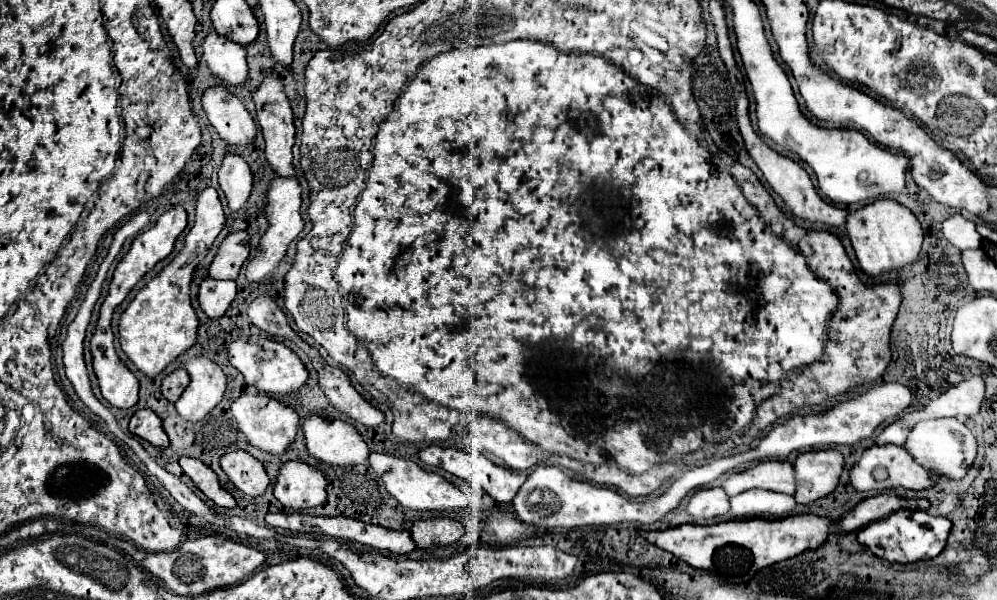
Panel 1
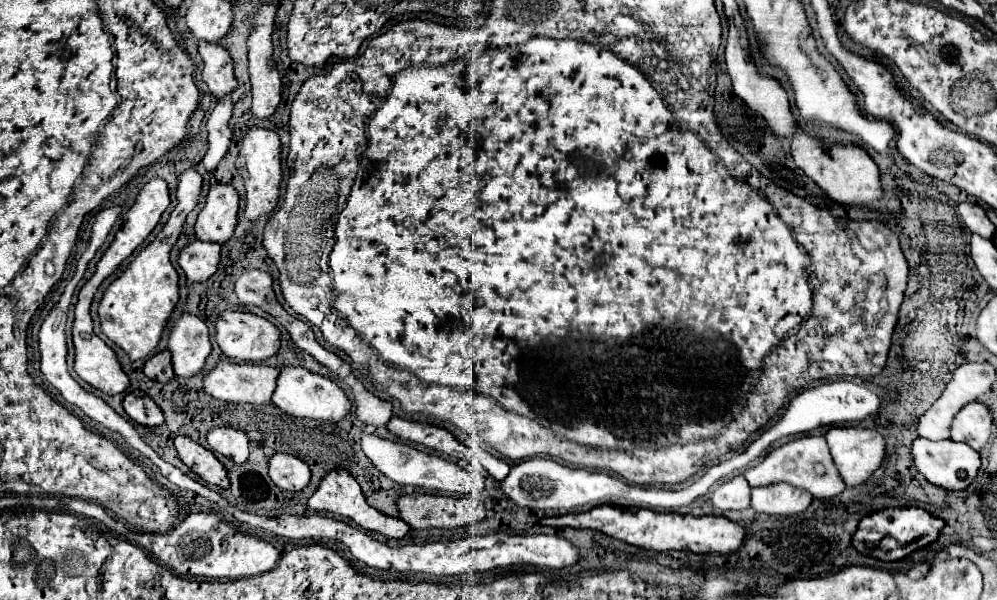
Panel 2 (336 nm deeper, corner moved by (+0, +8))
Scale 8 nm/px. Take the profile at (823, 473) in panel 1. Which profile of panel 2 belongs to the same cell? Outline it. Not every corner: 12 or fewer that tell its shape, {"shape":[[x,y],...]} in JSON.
{"shape":[[832,427],[826,441],[848,487],[886,457],[876,429]]}

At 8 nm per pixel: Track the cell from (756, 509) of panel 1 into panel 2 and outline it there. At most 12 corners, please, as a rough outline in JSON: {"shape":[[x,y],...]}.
{"shape":[[786,483],[752,489],[752,509],[768,515],[806,511],[812,495]]}

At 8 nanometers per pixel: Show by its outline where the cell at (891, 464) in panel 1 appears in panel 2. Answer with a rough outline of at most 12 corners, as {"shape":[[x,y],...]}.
{"shape":[[964,443],[912,447],[914,467],[948,491],[966,489],[980,471],[980,453]]}

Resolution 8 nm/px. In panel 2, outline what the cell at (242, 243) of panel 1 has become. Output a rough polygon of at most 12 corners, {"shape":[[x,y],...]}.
{"shape":[[214,185],[196,219],[196,237],[226,243],[236,227],[238,193]]}

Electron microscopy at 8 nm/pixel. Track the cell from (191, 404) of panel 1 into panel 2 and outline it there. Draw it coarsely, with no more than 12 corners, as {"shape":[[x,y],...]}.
{"shape":[[180,315],[168,349],[178,377],[196,375],[212,351],[206,323]]}

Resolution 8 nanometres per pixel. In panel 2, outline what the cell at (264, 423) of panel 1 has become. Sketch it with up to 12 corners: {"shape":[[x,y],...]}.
{"shape":[[220,361],[202,391],[230,403],[270,403],[278,369]]}

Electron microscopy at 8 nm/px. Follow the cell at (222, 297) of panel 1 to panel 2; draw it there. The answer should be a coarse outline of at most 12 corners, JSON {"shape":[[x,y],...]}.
{"shape":[[196,239],[178,255],[190,283],[212,277],[220,247]]}

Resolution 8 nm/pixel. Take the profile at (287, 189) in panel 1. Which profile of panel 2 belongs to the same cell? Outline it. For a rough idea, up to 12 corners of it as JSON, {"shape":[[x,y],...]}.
{"shape":[[250,127],[236,169],[246,219],[278,205],[280,137]]}

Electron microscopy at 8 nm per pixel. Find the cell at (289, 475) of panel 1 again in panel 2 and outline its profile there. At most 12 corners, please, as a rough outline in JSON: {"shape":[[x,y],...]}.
{"shape":[[274,453],[270,479],[286,491],[310,483],[310,467],[294,455]]}

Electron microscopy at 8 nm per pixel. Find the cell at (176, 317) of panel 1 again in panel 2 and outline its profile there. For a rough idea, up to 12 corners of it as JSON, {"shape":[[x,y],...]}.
{"shape":[[180,173],[162,231],[106,287],[102,333],[130,361],[154,353],[174,305],[170,249],[202,177]]}

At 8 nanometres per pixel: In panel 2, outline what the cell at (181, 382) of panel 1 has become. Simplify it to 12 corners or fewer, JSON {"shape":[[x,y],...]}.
{"shape":[[170,353],[152,355],[144,375],[168,383],[174,377]]}

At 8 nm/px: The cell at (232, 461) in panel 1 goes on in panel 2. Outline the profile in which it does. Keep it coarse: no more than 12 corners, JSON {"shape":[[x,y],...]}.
{"shape":[[234,427],[208,433],[212,451],[234,463],[248,459],[248,437]]}

